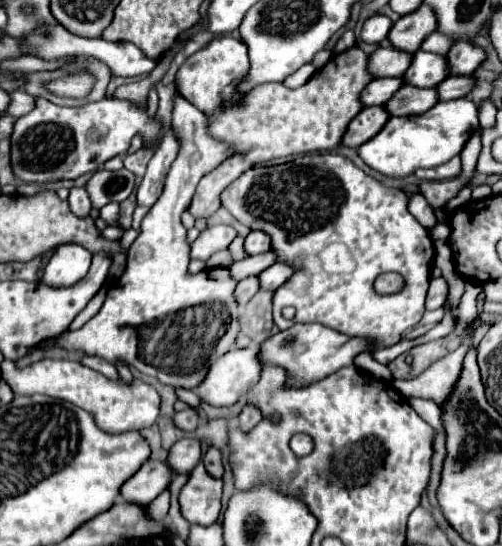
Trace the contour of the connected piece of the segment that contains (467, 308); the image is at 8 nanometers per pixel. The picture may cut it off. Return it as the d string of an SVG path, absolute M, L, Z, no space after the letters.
M464 279L464 293L462 293L460 303L458 303L458 317L460 317L460 321L462 321L466 327L474 325L476 319L478 319L476 297L478 297L480 291L482 291L480 285L476 285L476 283Z

